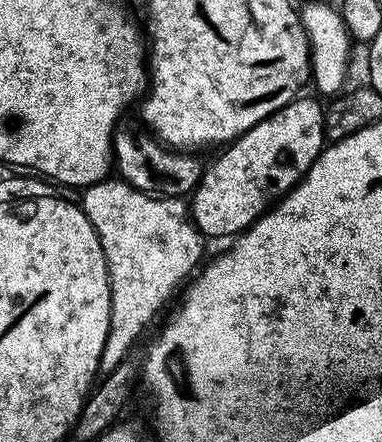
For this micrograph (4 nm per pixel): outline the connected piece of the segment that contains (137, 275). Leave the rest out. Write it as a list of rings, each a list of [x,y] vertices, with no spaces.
[[[109,177],[83,188],[82,195],[84,216],[96,230],[102,253],[106,257],[110,281],[110,329],[106,333],[106,345],[102,345],[99,369],[99,374],[106,376],[114,373],[114,369],[118,369],[123,359],[129,358],[131,351],[128,350],[139,341],[140,334],[163,309],[168,294],[176,286],[179,288],[201,266],[205,258],[206,239],[193,223],[189,204],[183,198],[161,197],[147,191],[139,191],[119,177]]]

